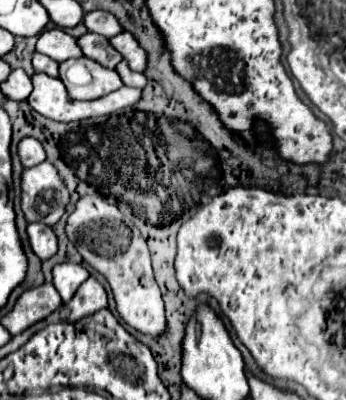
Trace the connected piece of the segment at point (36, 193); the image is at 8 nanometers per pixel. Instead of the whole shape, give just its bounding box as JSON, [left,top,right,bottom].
[20,162,68,226]

